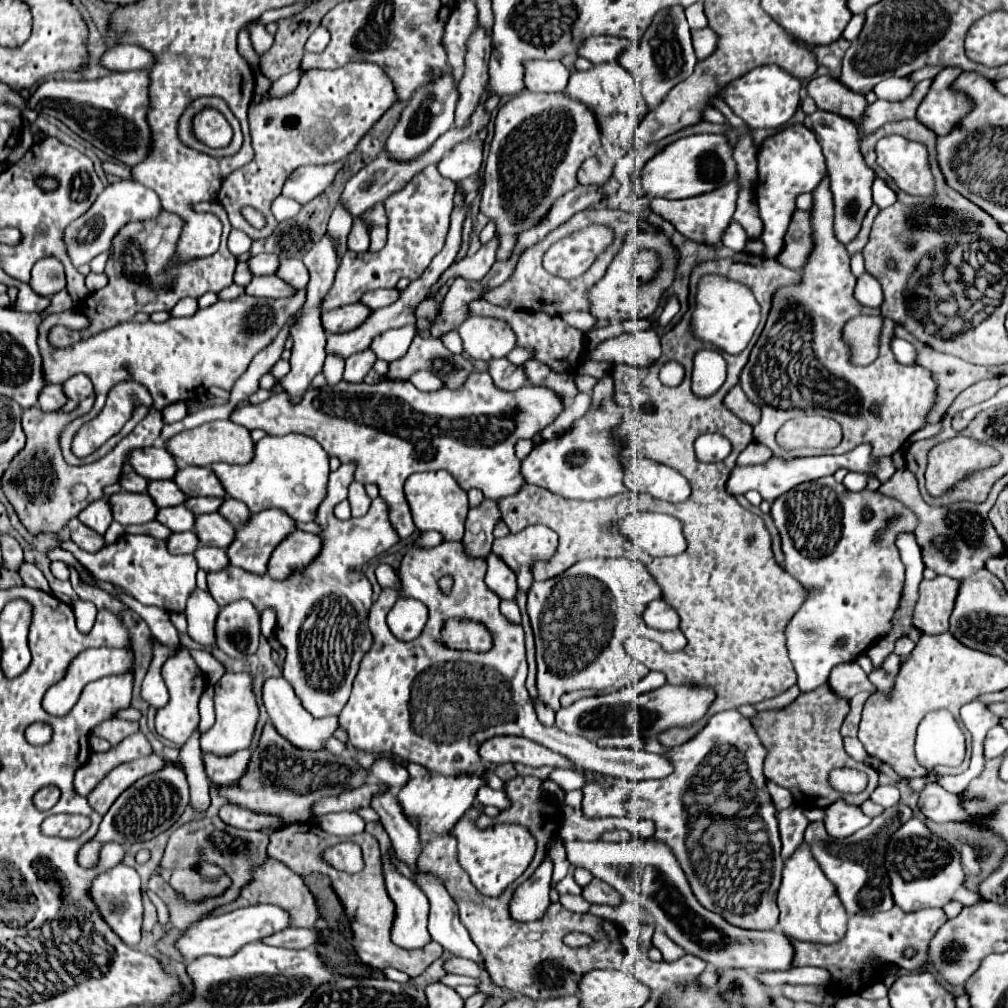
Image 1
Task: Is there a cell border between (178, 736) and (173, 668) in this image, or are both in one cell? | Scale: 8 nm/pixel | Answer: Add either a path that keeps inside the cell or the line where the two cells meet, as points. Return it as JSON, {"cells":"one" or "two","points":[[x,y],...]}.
{"cells":"one","points":[[173,721]]}

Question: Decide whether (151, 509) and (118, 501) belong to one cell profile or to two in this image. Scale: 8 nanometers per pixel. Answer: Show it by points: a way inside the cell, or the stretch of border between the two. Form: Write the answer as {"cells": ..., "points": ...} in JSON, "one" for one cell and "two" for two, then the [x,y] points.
{"cells":"one","points":[[136,500]]}

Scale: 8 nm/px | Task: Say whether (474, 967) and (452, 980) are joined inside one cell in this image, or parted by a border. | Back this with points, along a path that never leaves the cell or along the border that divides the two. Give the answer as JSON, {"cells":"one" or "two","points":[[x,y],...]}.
{"cells":"two","points":[[447,974],[458,974],[480,978]]}

